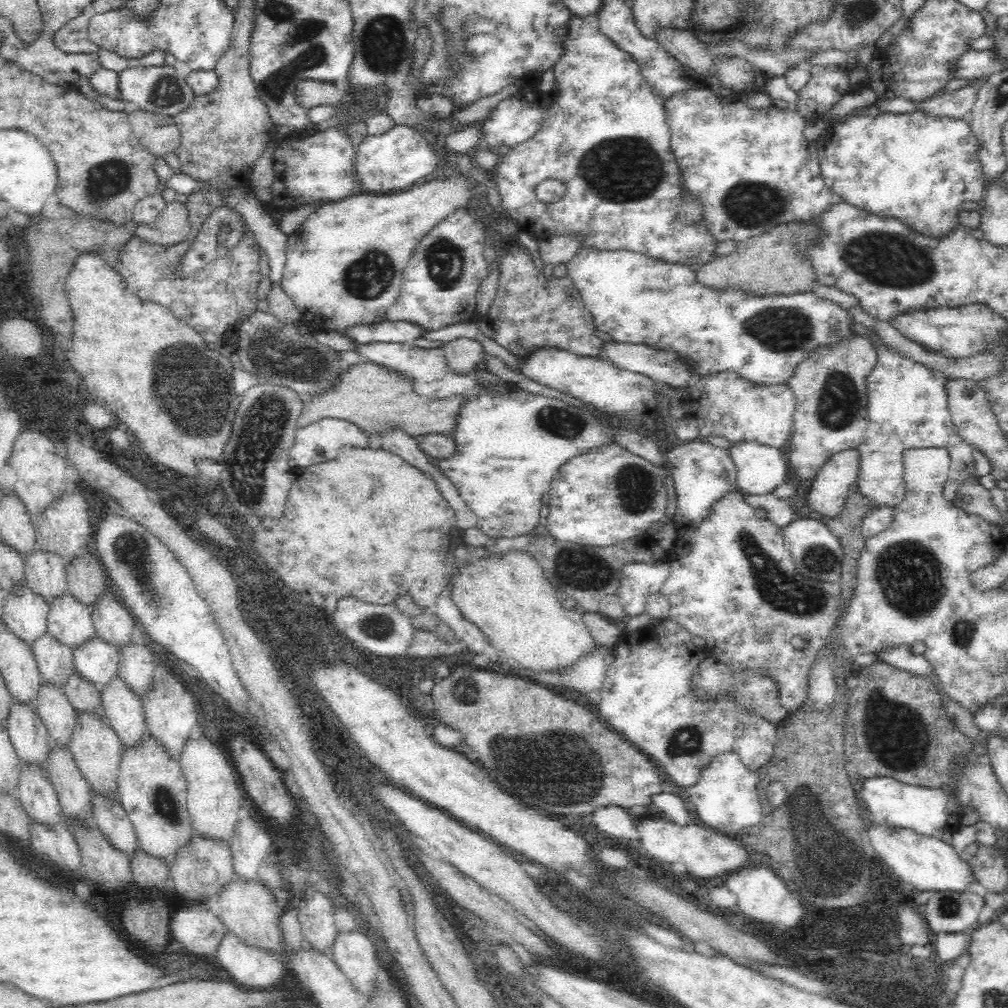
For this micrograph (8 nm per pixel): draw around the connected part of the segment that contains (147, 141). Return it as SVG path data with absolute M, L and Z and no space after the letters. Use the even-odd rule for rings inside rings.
M130 108L128 120L142 148L154 154L156 158L176 152L176 148L182 144L182 132L176 120L170 116L160 116L148 110Z

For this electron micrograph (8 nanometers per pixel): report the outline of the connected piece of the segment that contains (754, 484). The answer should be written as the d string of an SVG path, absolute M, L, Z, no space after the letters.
M744 442L734 444L730 456L738 466L738 486L746 496L768 496L790 480L790 468L776 448Z

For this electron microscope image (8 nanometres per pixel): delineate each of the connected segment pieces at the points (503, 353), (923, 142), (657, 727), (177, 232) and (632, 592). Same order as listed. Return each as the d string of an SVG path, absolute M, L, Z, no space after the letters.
M476 320L476 322L460 322L460 324L454 324L454 326L444 326L444 328L436 330L436 332L426 332L426 330L422 330L418 338L442 340L442 342L452 342L452 340L456 340L456 338L470 338L470 340L480 342L480 346L484 348L486 354L492 354L492 356L502 358L510 370L518 364L516 356L512 356L506 348L502 348L500 344L496 344L496 342L492 342L492 340L488 340L488 338L484 338L484 336L480 334L480 330L478 330L478 320Z
M878 114L878 116L844 116L832 122L824 134L814 142L820 176L824 188L842 198L858 210L880 218L894 218L916 230L924 238L944 240L960 226L960 214L966 202L980 202L984 198L984 178L978 162L978 144L970 134L966 120L950 120L912 114Z
M672 618L652 624L644 630L636 630L632 634L622 634L618 642L612 646L614 662L606 670L604 686L602 686L602 702L600 714L606 724L626 736L628 742L638 746L642 752L650 754L650 758L682 788L694 788L702 782L704 770L710 768L714 758L720 754L736 754L746 772L758 774L764 770L774 758L774 742L776 742L776 724L768 722L762 716L752 714L748 708L736 702L736 694L728 690L716 690L714 694L702 686L696 686L696 678L702 674L702 662L708 658L708 652L694 646L692 634L682 628Z
M174 200L174 202L166 202L164 210L154 222L138 224L136 238L156 244L160 248L170 248L184 242L190 230L192 224L190 224L190 214L186 204Z
M624 562L620 568L620 588L618 596L624 606L626 616L638 616L644 614L644 608L648 606L648 600L656 596L670 574L670 564L648 564L648 562Z

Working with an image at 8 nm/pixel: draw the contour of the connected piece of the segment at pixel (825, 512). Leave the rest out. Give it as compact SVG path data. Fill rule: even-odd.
M858 446L834 454L830 462L818 472L818 480L810 488L810 508L822 516L838 518L854 490L854 484L860 478L860 470L862 460Z

